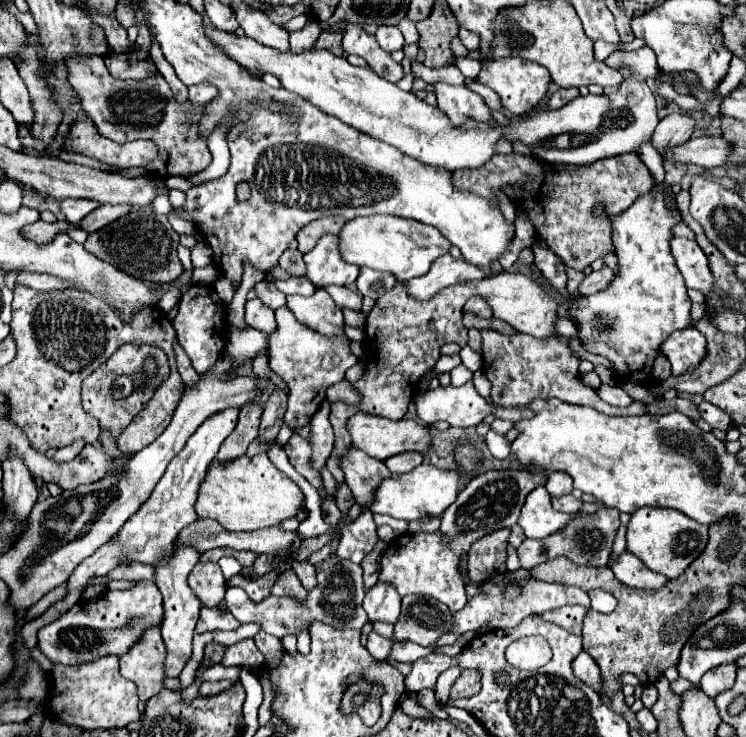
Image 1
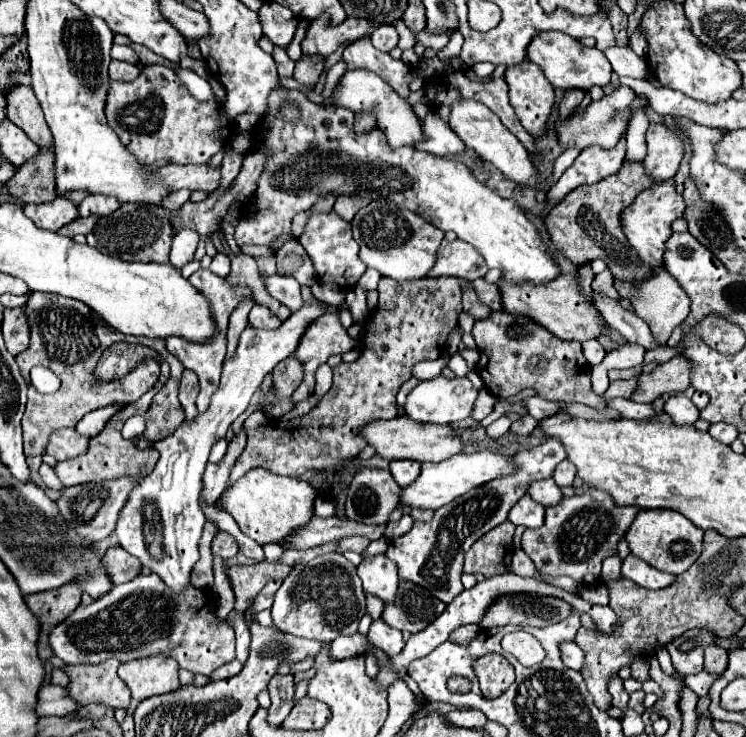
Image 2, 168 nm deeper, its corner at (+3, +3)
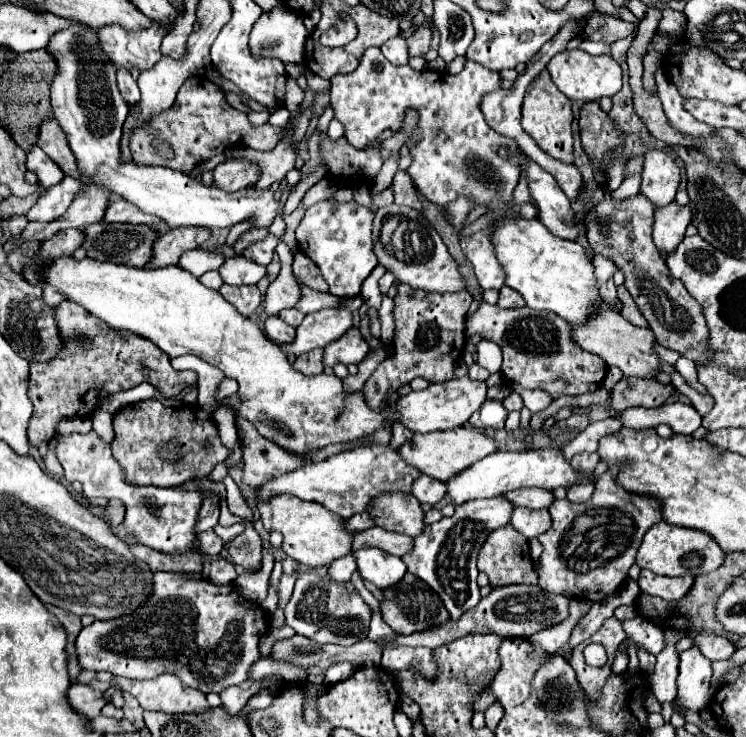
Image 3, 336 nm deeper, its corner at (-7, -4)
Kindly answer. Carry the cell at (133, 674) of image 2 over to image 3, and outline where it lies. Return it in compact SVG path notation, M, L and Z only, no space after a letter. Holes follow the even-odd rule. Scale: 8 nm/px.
M163 674L155 680L127 680L113 678L125 692L133 694L145 710L167 712L167 714L183 714L183 712L203 712L209 710L203 692L195 692L193 688L183 686L177 676Z

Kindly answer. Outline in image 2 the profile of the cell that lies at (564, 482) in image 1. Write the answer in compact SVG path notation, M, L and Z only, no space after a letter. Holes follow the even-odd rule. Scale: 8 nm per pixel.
M561 461L557 467L555 467L555 473L553 473L553 479L559 487L571 487L573 485L573 479L575 479L575 465L571 461Z

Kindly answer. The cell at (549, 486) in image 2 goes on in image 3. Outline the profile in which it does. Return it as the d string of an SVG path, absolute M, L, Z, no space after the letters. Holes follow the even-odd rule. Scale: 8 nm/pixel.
M519 488L519 490L511 490L505 494L515 506L525 506L525 508L549 508L555 500L551 490L543 490L543 488Z

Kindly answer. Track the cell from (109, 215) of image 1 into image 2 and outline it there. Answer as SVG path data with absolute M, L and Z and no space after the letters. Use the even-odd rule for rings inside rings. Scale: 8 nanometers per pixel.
M79 217L79 219L67 223L65 227L61 227L57 233L59 233L59 235L65 235L65 237L75 237L75 235L79 235L79 233L87 235L87 233L93 229L95 223L97 223L97 217L85 217L85 219Z

